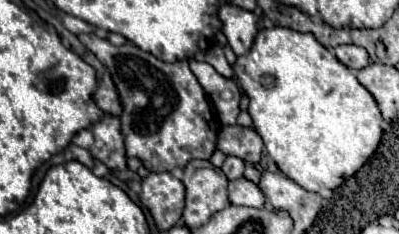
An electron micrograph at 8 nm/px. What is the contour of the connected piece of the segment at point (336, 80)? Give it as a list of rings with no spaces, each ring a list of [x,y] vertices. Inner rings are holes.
[[[285,27],[261,29],[251,49],[245,55],[237,57],[233,65],[225,59],[221,47],[217,45],[209,47],[207,51],[199,51],[199,55],[193,55],[193,59],[209,63],[225,79],[237,81],[239,91],[249,97],[247,113],[253,119],[255,131],[259,131],[259,137],[263,139],[267,155],[277,163],[283,175],[299,183],[305,191],[321,191],[321,189],[339,187],[373,155],[373,151],[377,149],[381,141],[383,119],[381,119],[375,99],[357,81],[357,77],[345,65],[341,65],[323,45],[319,45],[315,37],[309,33],[297,33]],[[263,73],[273,73],[277,77],[273,89],[265,89],[259,85],[259,77]]]

